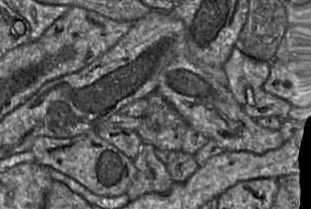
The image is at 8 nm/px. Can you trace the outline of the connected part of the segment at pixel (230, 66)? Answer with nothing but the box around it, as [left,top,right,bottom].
[223,46,271,108]

